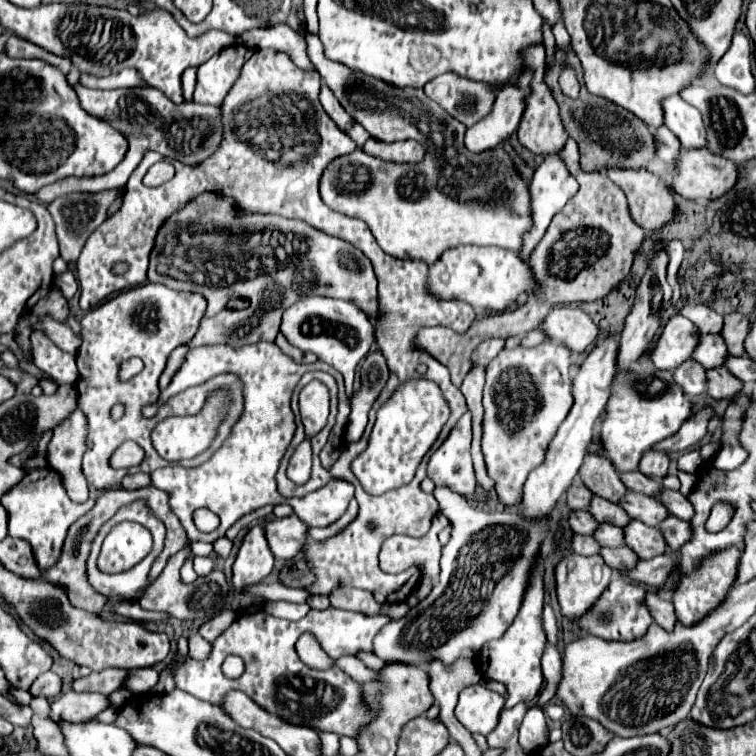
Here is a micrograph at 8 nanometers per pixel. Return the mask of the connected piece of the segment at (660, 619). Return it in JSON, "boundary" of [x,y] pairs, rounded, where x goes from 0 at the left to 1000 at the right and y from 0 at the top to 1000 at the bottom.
{"boundary":[[[858,784],[856,800],[858,800],[858,808],[861,808],[864,819],[866,819],[880,835],[890,835],[890,829],[893,829],[893,824],[896,824],[890,798],[872,792],[866,784]]]}

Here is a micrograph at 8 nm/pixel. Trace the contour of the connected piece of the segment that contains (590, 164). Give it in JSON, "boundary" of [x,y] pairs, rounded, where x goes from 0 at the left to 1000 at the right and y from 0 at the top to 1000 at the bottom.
{"boundary":[[[737,67],[737,81],[731,91],[724,97],[721,110],[726,112],[734,134],[742,142],[742,155],[747,160],[747,171],[753,181],[758,181],[766,189],[769,200],[769,224],[776,229],[795,226],[795,224],[851,224],[866,205],[866,184],[861,171],[837,149],[816,142],[813,136],[782,126],[774,112],[769,115],[766,131],[747,128],[739,118],[737,102],[745,94],[745,86],[739,83],[739,75],[745,75]]]}

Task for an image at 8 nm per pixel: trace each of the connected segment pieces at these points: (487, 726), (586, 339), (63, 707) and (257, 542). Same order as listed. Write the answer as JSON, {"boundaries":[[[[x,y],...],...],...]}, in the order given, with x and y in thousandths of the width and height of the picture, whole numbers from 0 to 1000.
{"boundaries":[[[[620,906],[607,919],[602,948],[623,970],[644,972],[657,962],[665,930],[665,919],[652,917],[639,906]]],[[[747,403],[731,406],[721,419],[716,435],[726,443],[726,448],[737,448],[745,456],[753,456],[758,467],[776,464],[792,443],[792,433],[774,411]]],[[[91,914],[67,930],[65,951],[73,956],[118,954],[128,943],[134,943],[142,933],[144,933],[144,927],[134,917],[97,917],[97,914]]],[[[337,694],[321,713],[321,721],[308,745],[308,774],[313,782],[343,771],[358,758],[361,731],[356,726],[351,697]]]]}

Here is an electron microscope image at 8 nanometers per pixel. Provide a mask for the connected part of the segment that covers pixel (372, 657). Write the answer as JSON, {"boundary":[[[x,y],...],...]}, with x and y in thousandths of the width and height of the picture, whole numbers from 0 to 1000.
{"boundary":[[[475,861],[471,869],[480,874],[480,877],[483,877],[488,885],[493,885],[493,888],[504,888],[504,885],[509,882],[509,877],[507,877],[507,874],[504,874],[504,872],[501,872],[501,869],[493,864]]]}

